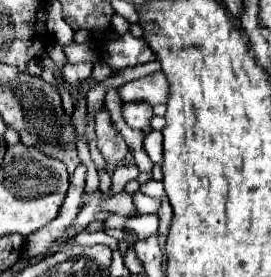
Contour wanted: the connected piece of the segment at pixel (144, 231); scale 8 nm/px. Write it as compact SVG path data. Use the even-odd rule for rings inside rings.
M137 215L137 217L129 217L129 219L121 219L121 217L111 217L107 219L107 227L111 227L111 223L117 221L117 227L131 227L137 237L149 237L149 235L155 235L157 233L157 227L159 227L159 217L157 215Z

